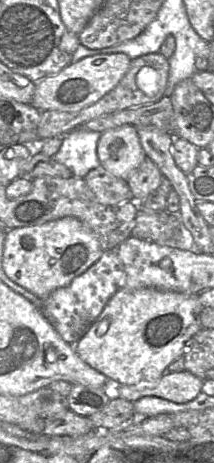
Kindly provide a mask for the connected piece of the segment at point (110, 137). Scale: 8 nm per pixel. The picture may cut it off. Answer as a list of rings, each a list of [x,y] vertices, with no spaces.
[[[131,125],[102,132],[97,144],[97,156],[101,167],[126,180],[147,158],[137,128]]]

